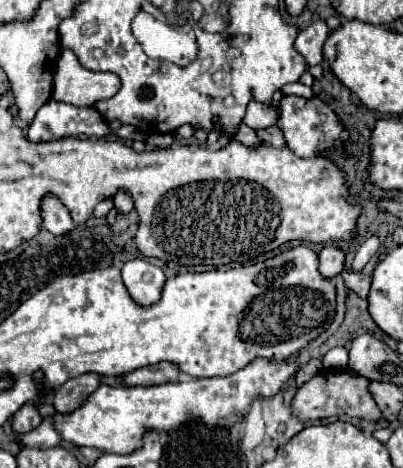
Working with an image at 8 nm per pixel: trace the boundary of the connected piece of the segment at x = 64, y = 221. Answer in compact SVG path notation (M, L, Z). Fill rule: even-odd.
M54 196L44 198L44 202L42 202L42 218L44 218L44 228L48 232L52 232L54 236L64 236L66 232L72 232L76 228L76 224L72 222L70 212Z

